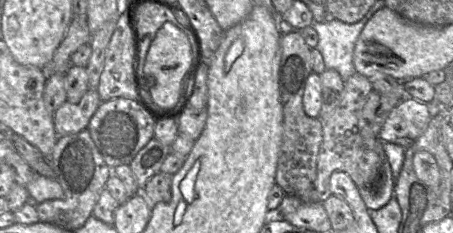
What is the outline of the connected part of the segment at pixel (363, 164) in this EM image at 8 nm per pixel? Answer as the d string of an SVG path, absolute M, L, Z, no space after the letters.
M356 72L344 86L340 103L332 110L329 117L320 119L323 127L323 141L321 143L315 191L317 201L323 202L329 192L330 176L335 171L345 172L356 184L362 200L369 211L376 211L384 207L394 196L395 178L385 154L380 139L380 127L372 122L370 127L358 125L358 114L370 93L375 91L371 79Z

